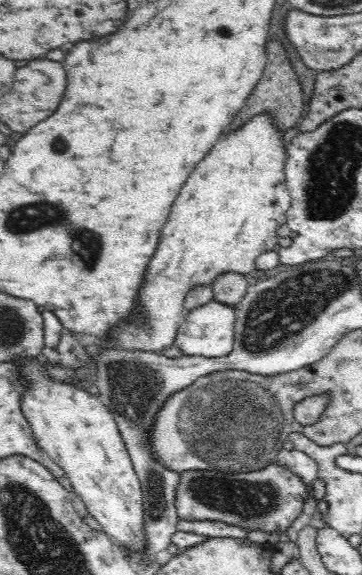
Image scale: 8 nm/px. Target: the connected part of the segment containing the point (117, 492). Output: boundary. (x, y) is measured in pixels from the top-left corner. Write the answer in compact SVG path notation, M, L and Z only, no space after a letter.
M30 362L30 383L21 393L21 411L26 416L34 432L35 441L48 454L50 459L55 461L55 465L62 468L63 473L69 477L75 491L80 493L80 497L86 501L90 507L92 515L104 525L108 535L118 539L122 545L130 549L140 549L144 547L145 535L145 509L144 492L134 471L134 462L127 453L127 447L123 443L122 434L118 427L114 427L114 416L110 409L98 399L98 396L76 386L73 383L64 383L54 378L46 378L46 374L40 374L38 362Z

